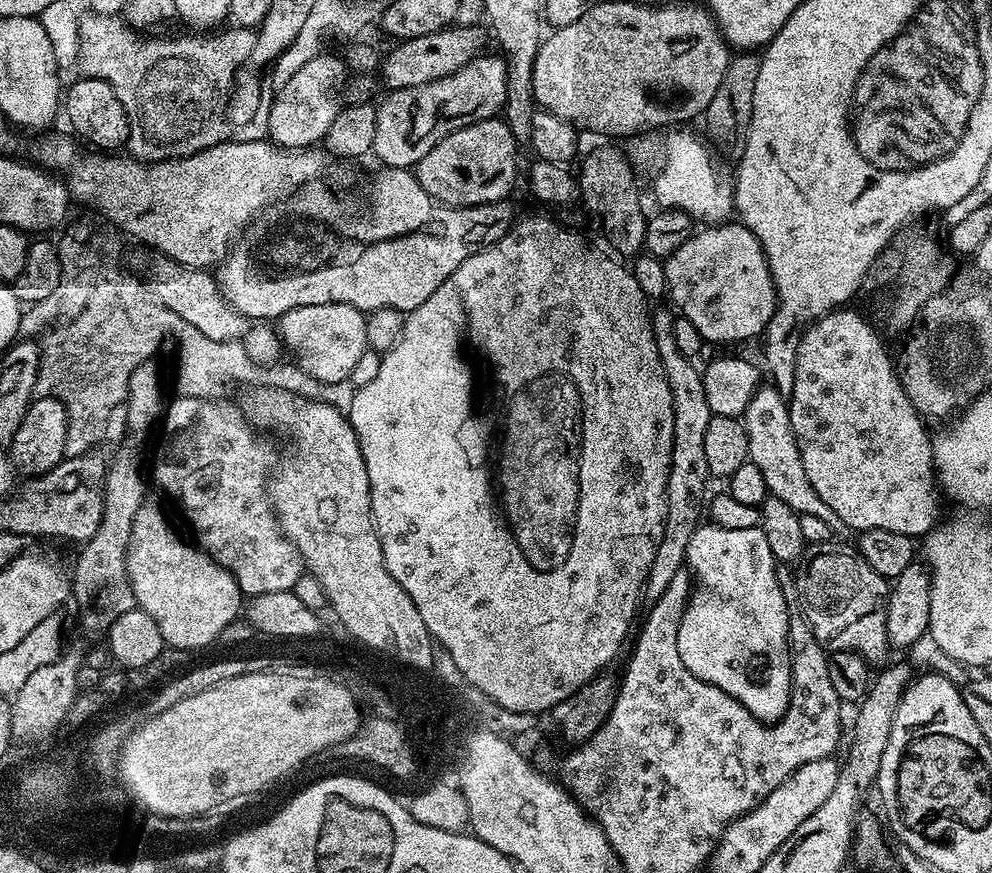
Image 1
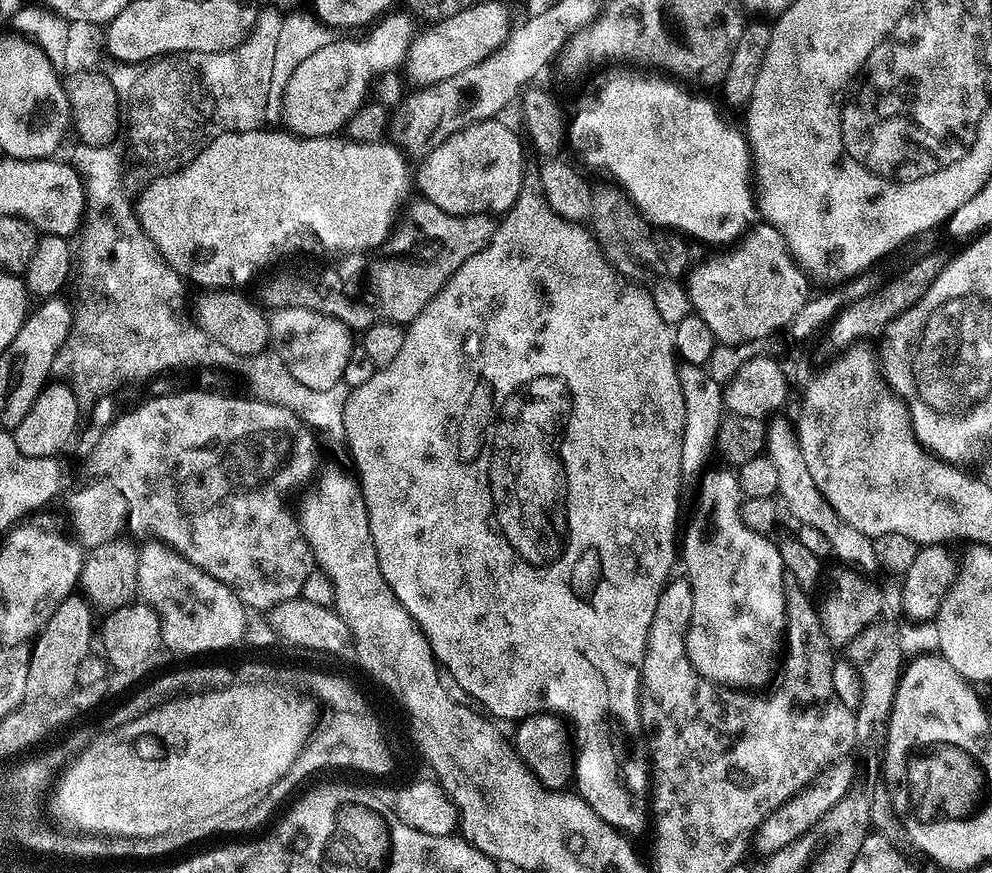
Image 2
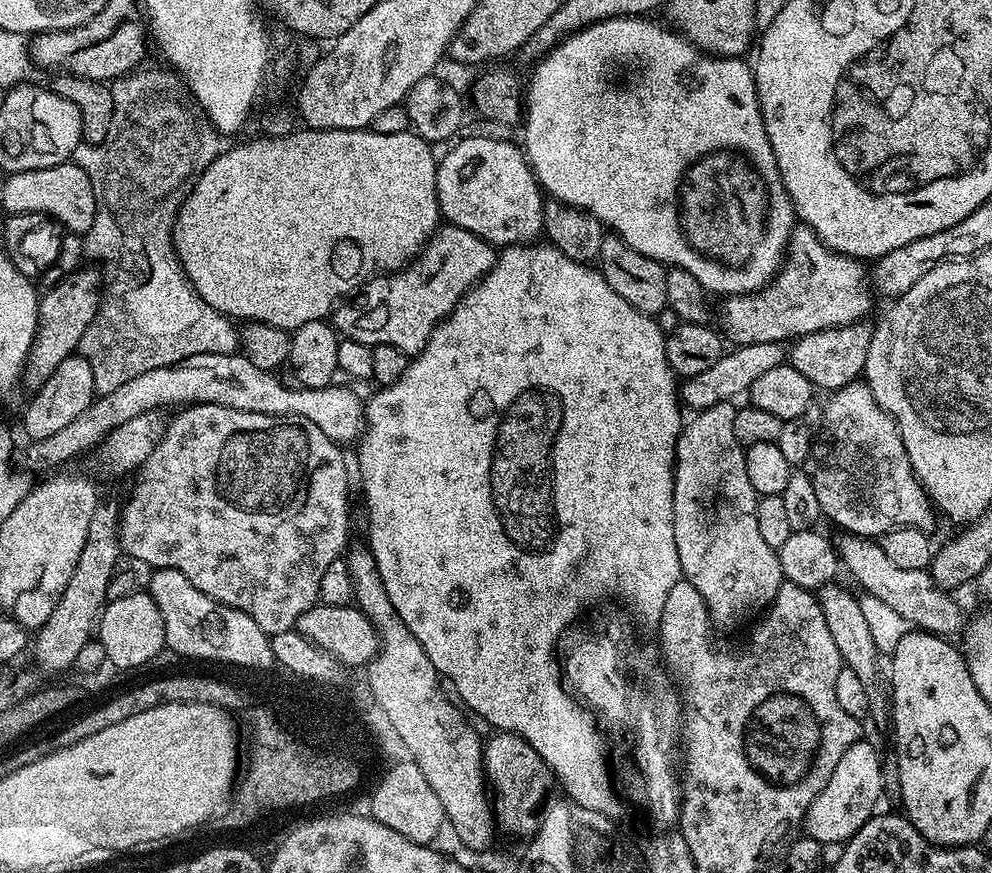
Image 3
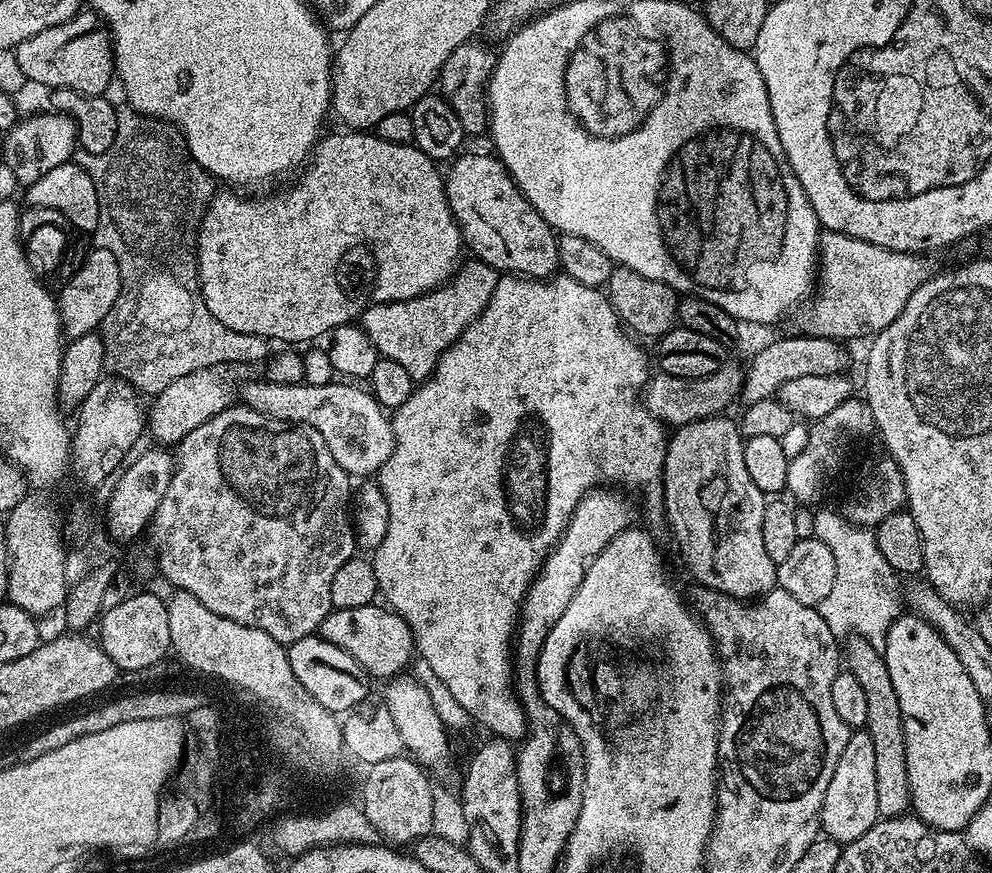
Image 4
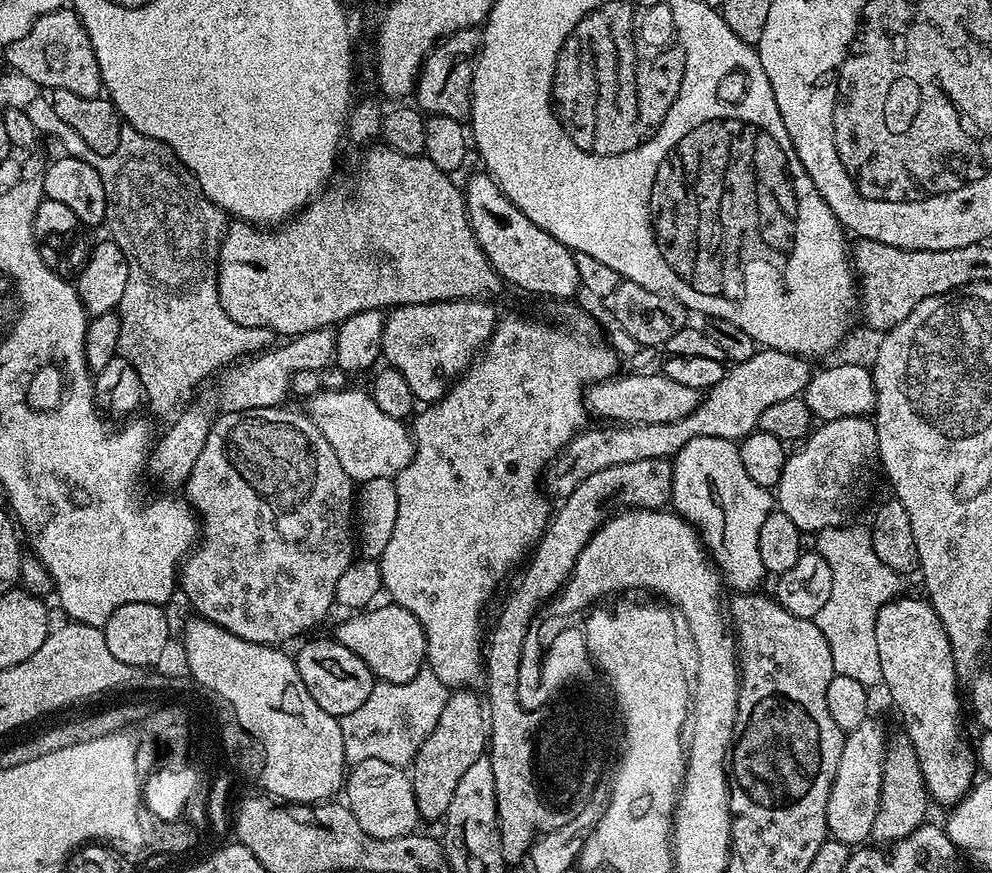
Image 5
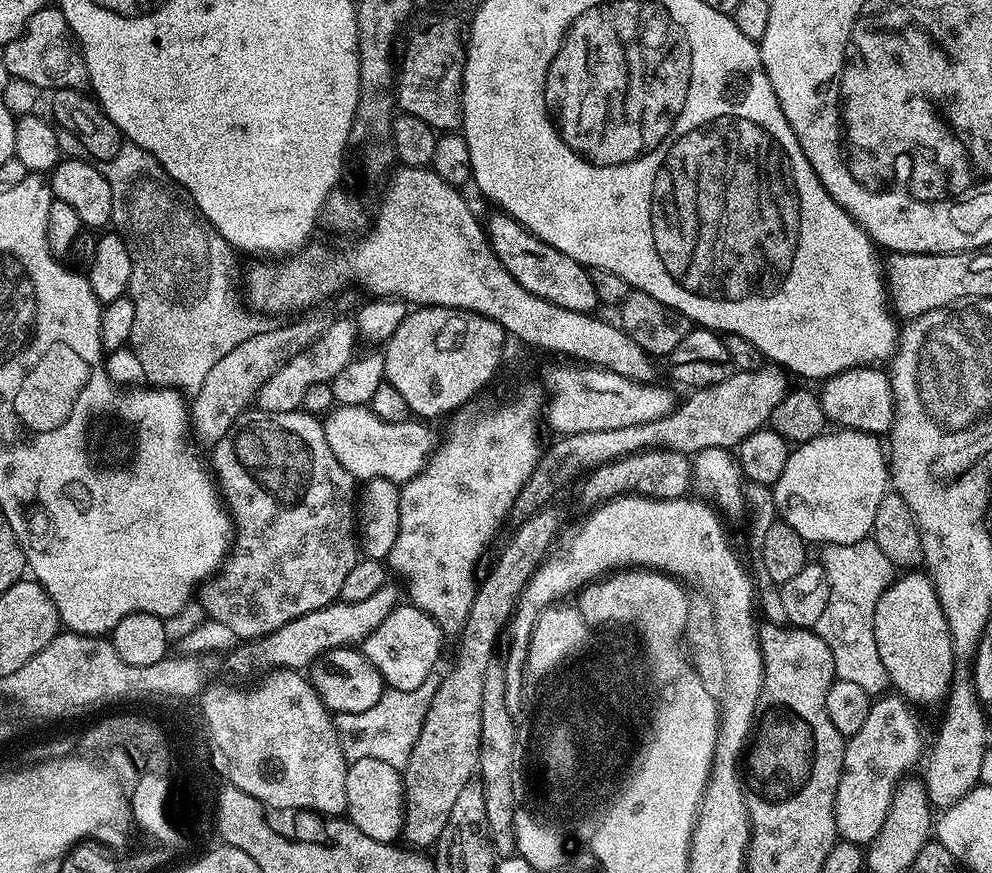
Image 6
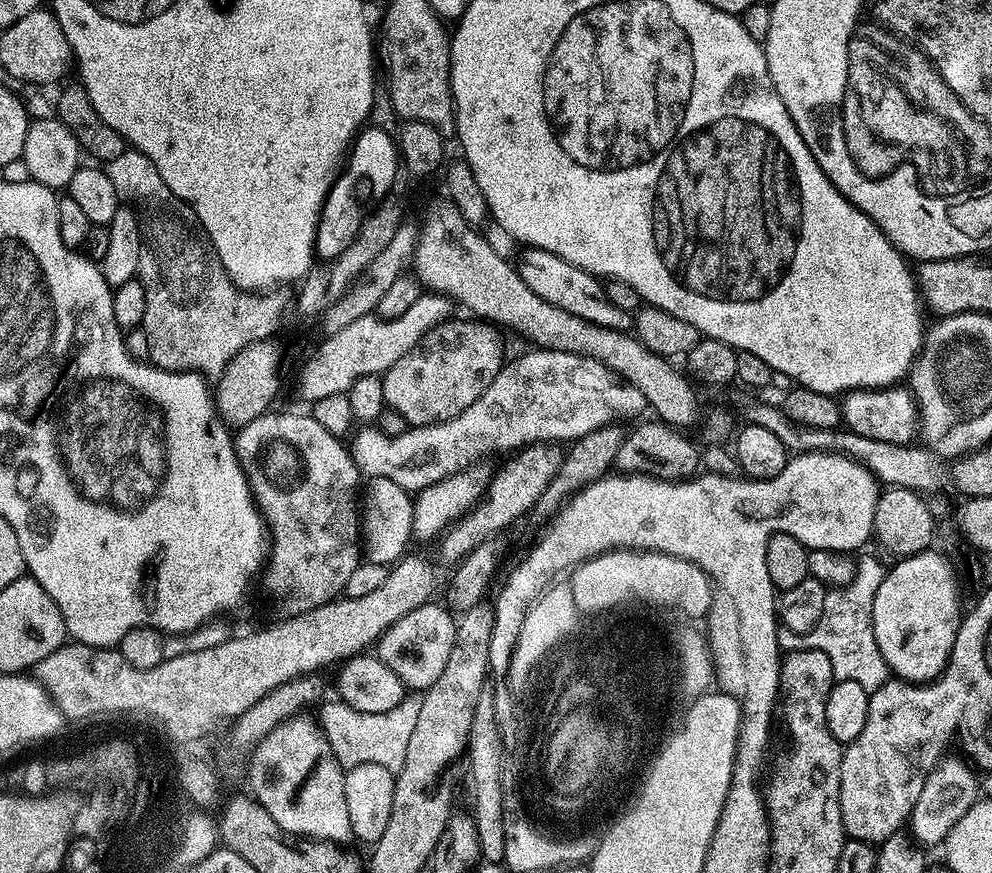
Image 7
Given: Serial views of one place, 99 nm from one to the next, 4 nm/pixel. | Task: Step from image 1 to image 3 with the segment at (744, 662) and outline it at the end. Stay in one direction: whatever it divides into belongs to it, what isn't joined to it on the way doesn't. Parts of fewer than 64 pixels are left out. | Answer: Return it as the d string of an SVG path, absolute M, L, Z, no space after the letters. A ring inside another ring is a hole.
M726 401L715 403L714 406L701 409L689 423L685 423L685 426L680 431L679 441L676 444L676 466L675 466L675 486L674 486L674 542L678 546L678 558L680 559L680 570L683 576L683 579L686 579L690 582L690 586L694 586L694 590L698 590L698 594L702 594L702 598L706 602L708 607L708 614L712 618L712 623L717 629L719 628L732 628L735 624L740 624L743 620L748 620L752 615L755 617L757 614L763 613L765 609L771 605L772 601L776 599L780 585L784 583L785 577L783 574L783 568L780 565L780 557L778 555L777 549L766 546L766 538L762 538L762 530L758 530L758 518L756 517L756 501L758 499L754 486L750 483L750 476L746 471L746 462L745 462L745 447L740 444L737 440L737 435L734 433L734 418L737 417L738 408L733 401Z

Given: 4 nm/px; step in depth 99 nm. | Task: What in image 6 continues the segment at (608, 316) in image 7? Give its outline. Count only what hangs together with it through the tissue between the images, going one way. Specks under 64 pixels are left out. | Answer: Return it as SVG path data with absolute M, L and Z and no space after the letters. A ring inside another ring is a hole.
M503 214L495 215L486 220L488 241L492 243L494 254L502 262L502 266L510 270L510 278L514 278L514 282L526 286L530 294L538 294L538 298L554 306L589 314L597 311L598 301L589 269L574 258L562 254L562 250L533 236L527 228L523 228L512 217Z

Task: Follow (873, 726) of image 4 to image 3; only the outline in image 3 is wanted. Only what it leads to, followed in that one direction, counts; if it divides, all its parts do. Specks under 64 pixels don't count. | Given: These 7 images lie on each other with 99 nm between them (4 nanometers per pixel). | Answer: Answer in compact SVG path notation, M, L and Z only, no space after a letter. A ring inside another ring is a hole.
M831 582L819 589L818 599L822 606L822 614L826 614L826 626L830 626L830 635L834 638L834 646L838 646L843 667L854 670L858 674L858 679L862 681L862 686L866 686L866 698L870 698L868 716L876 724L887 725L890 720L890 696L880 685L880 660L882 654L874 646L874 638L870 634L870 622L862 614L857 595L847 592L844 588L839 588L836 582Z

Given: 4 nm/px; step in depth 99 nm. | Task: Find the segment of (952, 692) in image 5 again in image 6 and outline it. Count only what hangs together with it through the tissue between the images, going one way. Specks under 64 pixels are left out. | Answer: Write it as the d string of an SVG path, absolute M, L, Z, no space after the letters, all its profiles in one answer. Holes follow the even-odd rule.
M908 570L901 576L904 576L901 580L900 577L893 579L890 587L884 589L874 610L874 642L878 642L878 655L882 658L882 666L886 666L891 687L905 700L917 705L924 704L927 700L943 701L948 695L954 675L952 635L946 614L940 605L931 576L920 570Z

